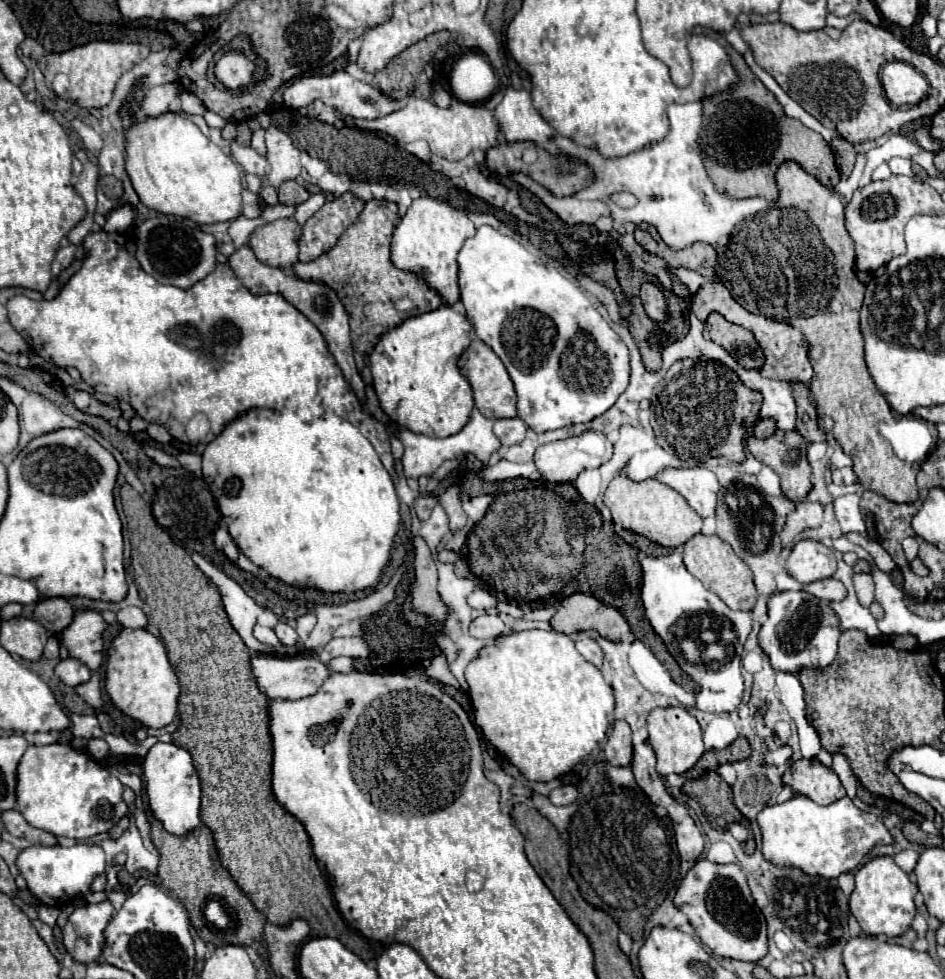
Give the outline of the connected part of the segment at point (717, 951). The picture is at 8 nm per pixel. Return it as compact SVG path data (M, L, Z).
M700 857L682 879L674 905L688 917L696 935L714 955L756 963L768 953L764 915L754 905L748 877L738 865L718 865Z

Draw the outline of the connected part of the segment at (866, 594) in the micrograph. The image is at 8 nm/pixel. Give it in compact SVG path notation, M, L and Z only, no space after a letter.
M854 573L854 589L864 607L870 607L874 601L874 581L870 573Z

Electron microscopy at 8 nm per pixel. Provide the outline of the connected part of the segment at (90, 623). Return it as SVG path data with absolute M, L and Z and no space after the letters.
M82 611L74 615L74 621L62 631L62 641L68 647L70 657L80 659L92 671L102 665L102 631L106 621L96 611Z

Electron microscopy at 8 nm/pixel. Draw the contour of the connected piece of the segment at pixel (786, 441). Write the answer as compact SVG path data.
M776 431L772 437L766 437L766 439L756 439L752 435L748 437L746 445L758 461L762 461L764 465L772 467L778 473L782 493L790 501L802 501L808 495L808 491L812 489L812 483L810 483L810 463L806 459L806 441L796 431Z

